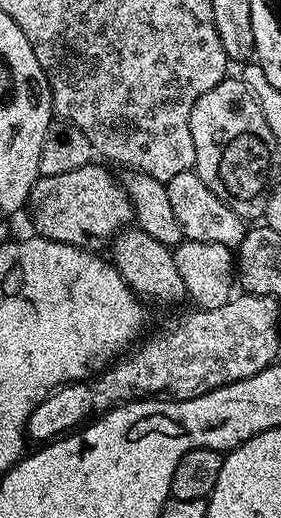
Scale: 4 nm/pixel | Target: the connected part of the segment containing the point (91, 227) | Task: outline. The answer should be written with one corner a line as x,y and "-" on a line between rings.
89,164
82,168
74,168
74,172
58,172
58,176
41,174
30,188
30,196
26,203
26,214
32,217
32,226
37,235
49,238
62,244
79,246
81,248
96,248
99,242
107,243
116,237
133,221
132,202
120,184
120,179
114,173
110,174
109,167

